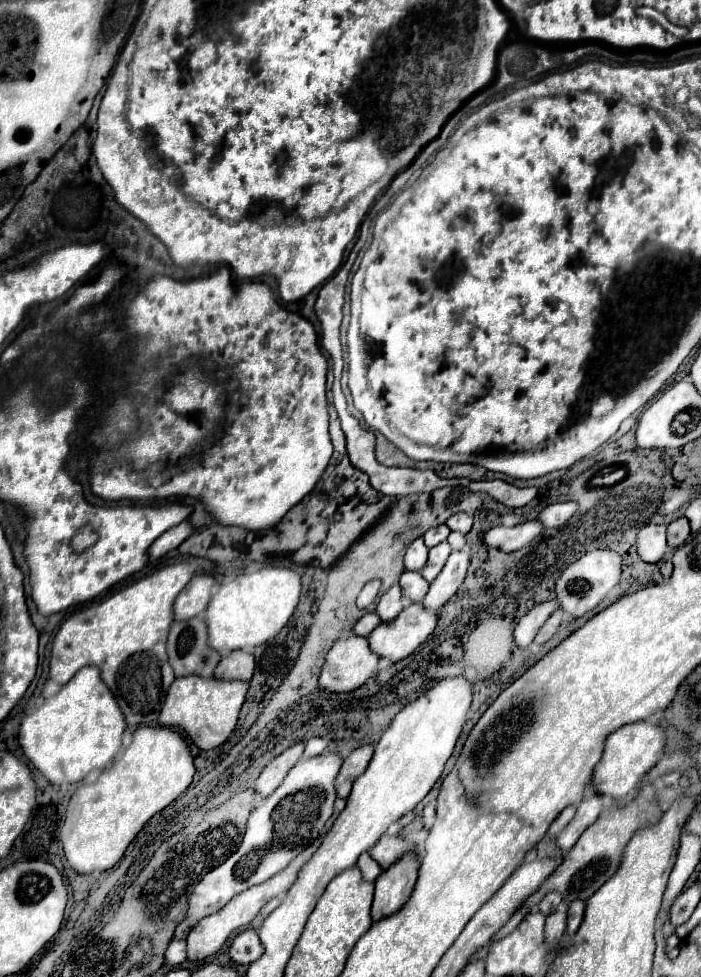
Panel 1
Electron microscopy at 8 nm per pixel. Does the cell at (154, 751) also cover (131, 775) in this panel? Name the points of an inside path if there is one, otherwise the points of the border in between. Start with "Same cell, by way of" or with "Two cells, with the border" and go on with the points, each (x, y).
Same cell, by way of (143, 766)

